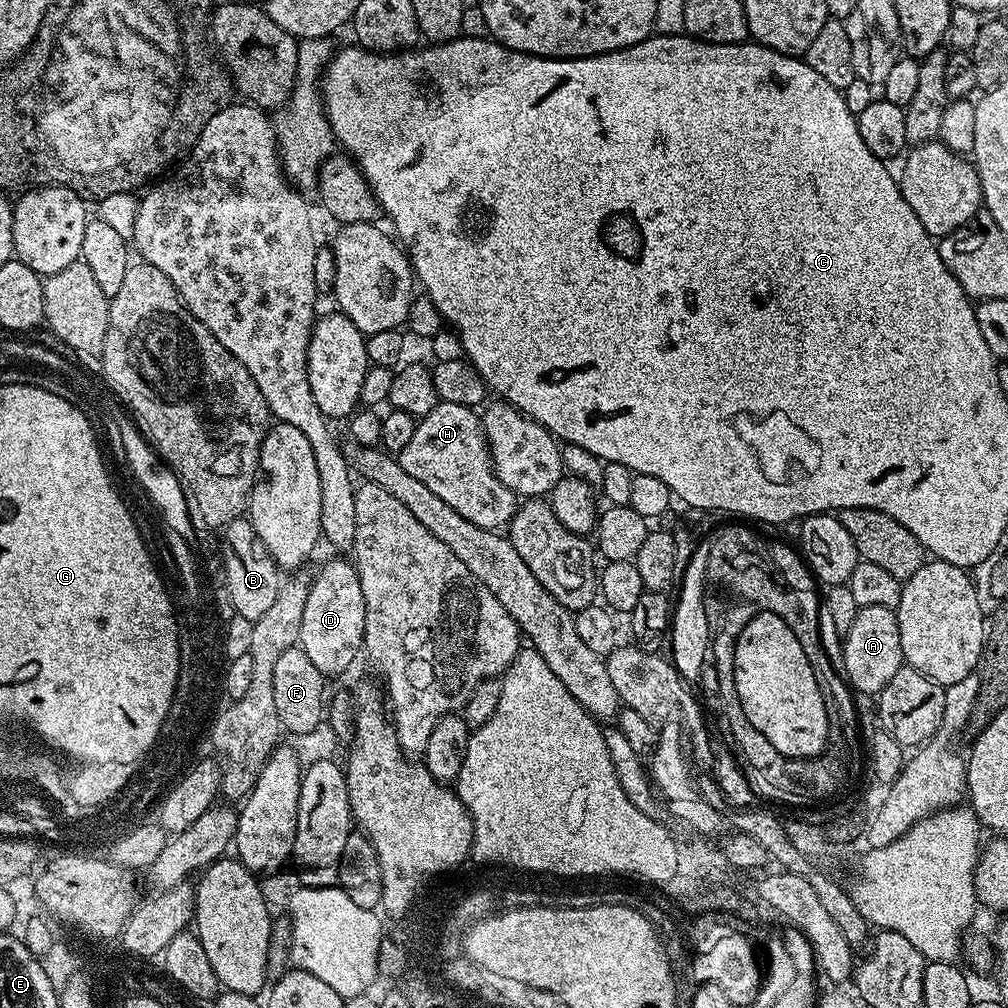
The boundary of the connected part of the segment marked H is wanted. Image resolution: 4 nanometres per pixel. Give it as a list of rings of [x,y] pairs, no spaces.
[[[440,400],[430,410],[430,414],[419,417],[414,438],[406,442],[406,446],[398,453],[402,470],[413,478],[418,478],[442,498],[442,502],[449,504],[462,518],[474,522],[474,526],[482,526],[493,530],[503,529],[512,521],[512,516],[518,507],[518,497],[501,482],[492,468],[492,456],[488,452],[488,439],[484,437],[484,425],[475,407],[459,405],[457,403]]]

